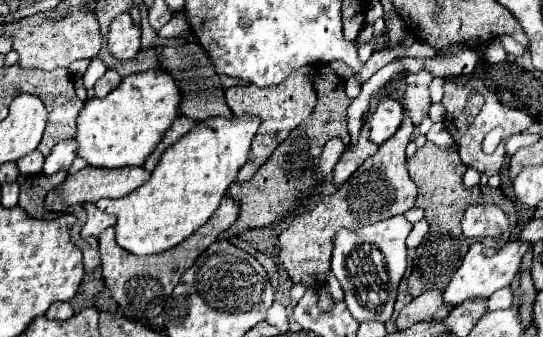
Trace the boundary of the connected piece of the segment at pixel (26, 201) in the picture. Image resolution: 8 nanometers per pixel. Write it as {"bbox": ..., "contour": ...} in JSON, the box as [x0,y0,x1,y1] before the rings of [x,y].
{"bbox":[19,171,67,219],"contour":[[[59,171],[59,173],[53,173],[53,175],[45,175],[45,173],[39,173],[39,175],[29,175],[25,179],[25,183],[21,185],[21,195],[19,195],[19,207],[29,213],[31,217],[35,219],[51,219],[55,217],[57,213],[49,213],[44,209],[44,198],[47,193],[65,180],[67,173]]]}

